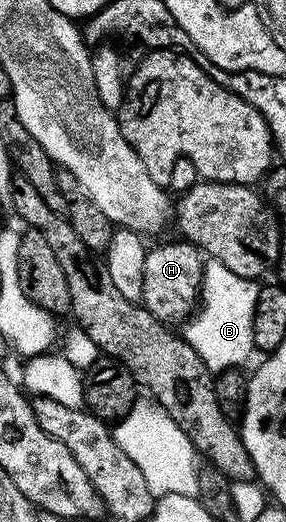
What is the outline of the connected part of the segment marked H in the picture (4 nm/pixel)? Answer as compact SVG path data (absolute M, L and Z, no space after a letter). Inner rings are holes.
M186 239L178 240L171 241L168 245L159 245L156 249L148 248L143 264L141 304L158 321L164 323L175 323L171 321L179 320L179 322L182 322L192 312L196 302L200 300L203 287L204 254L190 241ZM191 304L193 304L192 309Z

